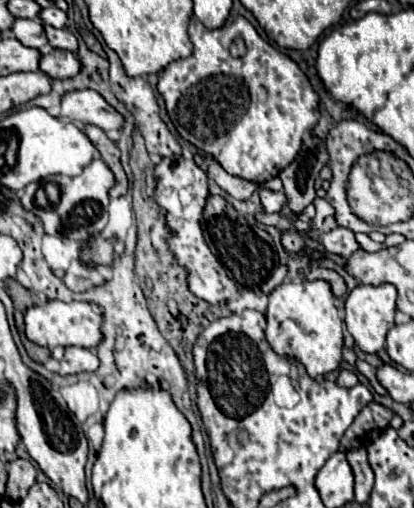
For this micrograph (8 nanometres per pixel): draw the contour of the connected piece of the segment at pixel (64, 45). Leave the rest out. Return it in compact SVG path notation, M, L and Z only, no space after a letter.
M44 25L44 29L46 29L48 43L54 49L66 49L66 51L78 53L78 41L68 29L56 29L56 27L50 27L50 25Z

